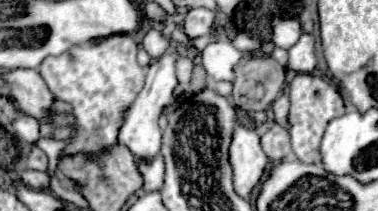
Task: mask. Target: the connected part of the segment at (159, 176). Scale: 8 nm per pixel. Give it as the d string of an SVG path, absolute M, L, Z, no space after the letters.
M156 157L152 163L140 163L140 171L144 175L144 191L156 191L164 183L164 161L162 157Z

